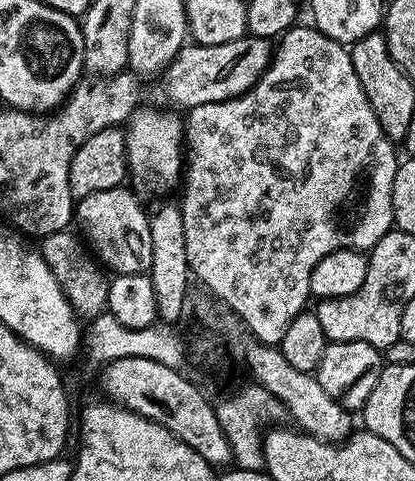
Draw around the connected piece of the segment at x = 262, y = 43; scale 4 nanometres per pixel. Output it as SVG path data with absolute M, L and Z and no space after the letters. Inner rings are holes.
M243 36L231 43L198 45L186 43L175 59L160 74L157 89L166 106L177 111L199 107L203 103L219 103L243 95L267 71L273 60L274 46L268 37Z

